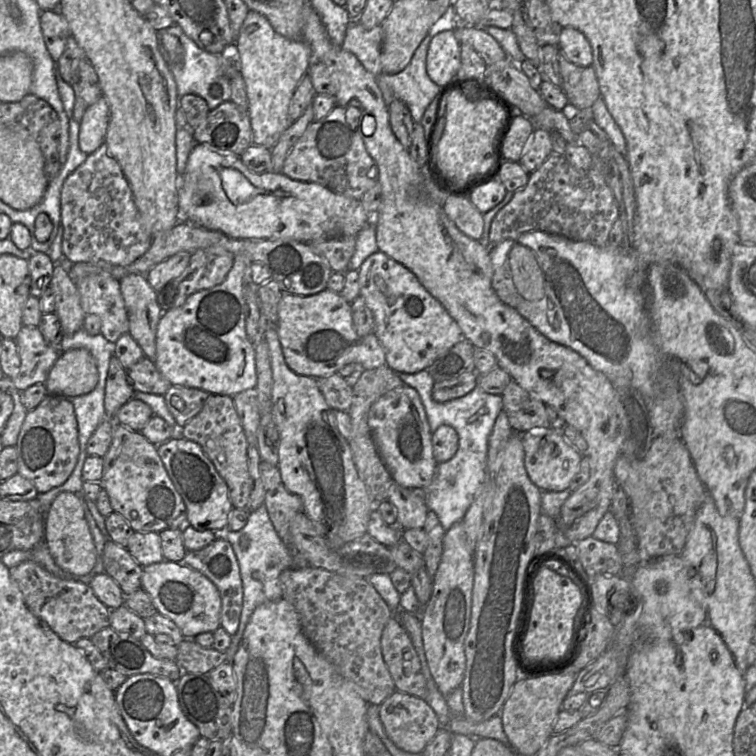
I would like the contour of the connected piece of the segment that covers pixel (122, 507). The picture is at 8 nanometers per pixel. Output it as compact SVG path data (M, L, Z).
M113 420L112 443L103 457L101 486L109 496L114 512L119 513L135 532L161 532L181 529L187 522L186 505L171 481L157 446L141 433Z

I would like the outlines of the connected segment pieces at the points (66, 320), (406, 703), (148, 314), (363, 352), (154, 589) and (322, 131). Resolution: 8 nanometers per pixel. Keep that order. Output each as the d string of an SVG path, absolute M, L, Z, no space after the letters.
M63 267L54 268L50 289L54 293L56 311L64 335L72 335L83 328L84 313L76 285Z
M396 690L379 706L379 717L387 737L399 749L420 754L440 728L439 719L427 702Z
M129 274L119 282L128 314L129 334L141 347L145 357L154 362L157 328L163 314L157 302L157 292L145 275Z
M325 289L317 294L300 296L284 293L278 305L277 334L289 368L298 375L321 379L337 373L343 366L356 363L364 370L386 365L385 351L375 333L359 336L353 326L351 303L339 293Z
M163 560L143 567L142 588L150 595L158 612L171 619L181 630L185 639L195 639L204 632L214 632L221 626L221 596L214 583L201 572L183 562Z
M337 104L326 117L313 121L286 157L281 173L291 179L314 182L343 196L361 200L364 193L378 182L378 166L367 152L357 129L351 127L347 109Z

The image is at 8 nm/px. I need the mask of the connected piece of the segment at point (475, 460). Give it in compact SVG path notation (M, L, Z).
M427 370L414 374L396 373L405 385L414 388L419 394L430 432L435 432L441 425L448 425L458 435L458 449L454 457L437 464L433 479L426 488L413 489L422 494L428 510L437 515L443 529L447 531L452 525L463 519L467 509L486 483L488 442L495 420L503 411L502 397L486 393L477 385L463 397L439 403L432 397L435 381Z

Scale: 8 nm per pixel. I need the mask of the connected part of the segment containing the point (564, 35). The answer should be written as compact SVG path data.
M564 27L560 34L559 51L573 64L589 67L593 63L591 45L585 35L572 27Z

